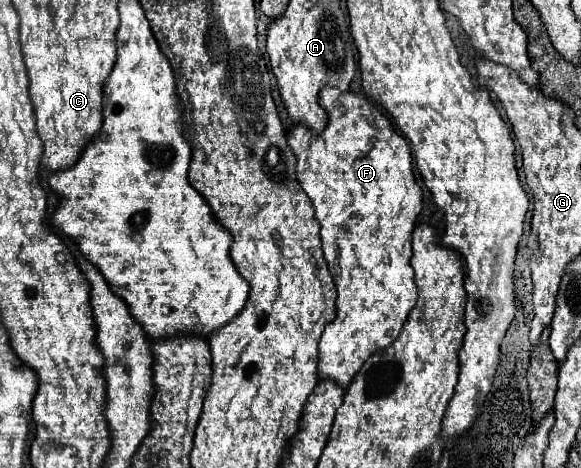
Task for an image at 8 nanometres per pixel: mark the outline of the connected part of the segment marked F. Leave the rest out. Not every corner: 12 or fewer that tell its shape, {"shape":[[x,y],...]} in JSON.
{"shape":[[365,97],[287,143],[337,317],[319,379],[347,389],[417,303],[411,151]]}

